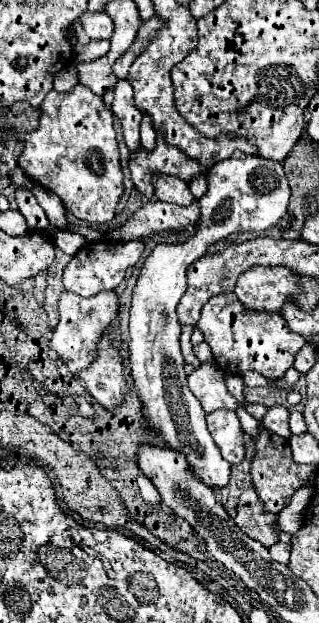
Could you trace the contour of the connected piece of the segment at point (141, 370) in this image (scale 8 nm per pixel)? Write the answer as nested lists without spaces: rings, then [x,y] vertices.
[[[242,151],[232,153],[230,159],[220,161],[208,171],[208,191],[198,199],[200,219],[196,225],[196,231],[192,237],[188,237],[184,243],[158,243],[150,255],[144,261],[142,273],[136,281],[134,295],[132,295],[132,309],[130,309],[130,341],[128,341],[128,353],[130,353],[130,371],[134,379],[134,393],[138,395],[142,403],[142,427],[156,433],[166,447],[180,451],[186,455],[190,473],[194,471],[194,477],[200,477],[206,487],[210,489],[222,489],[230,481],[230,463],[222,459],[220,449],[212,441],[208,429],[206,429],[206,413],[202,405],[198,405],[196,397],[190,393],[186,385],[186,373],[184,373],[184,357],[180,351],[180,333],[182,327],[178,325],[176,305],[182,299],[186,291],[186,269],[192,265],[192,261],[198,261],[202,255],[206,255],[208,247],[216,241],[228,237],[230,233],[238,231],[266,231],[272,225],[276,225],[282,215],[286,213],[288,199],[290,199],[290,187],[286,173],[282,169],[282,163],[246,155]]]

